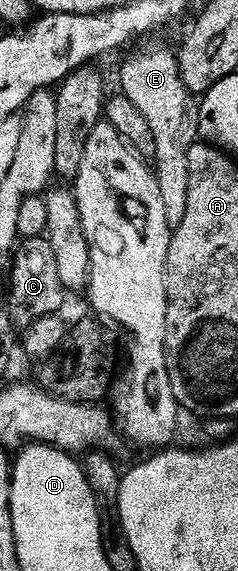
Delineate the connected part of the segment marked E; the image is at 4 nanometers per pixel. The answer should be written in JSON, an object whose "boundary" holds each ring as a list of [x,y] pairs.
{"boundary":[[[141,49],[133,53],[121,65],[120,92],[147,119],[155,137],[155,172],[159,183],[159,195],[163,195],[163,211],[167,211],[167,223],[176,227],[183,223],[187,211],[187,151],[199,141],[198,98],[183,83],[179,75],[176,52],[169,49]]]}

